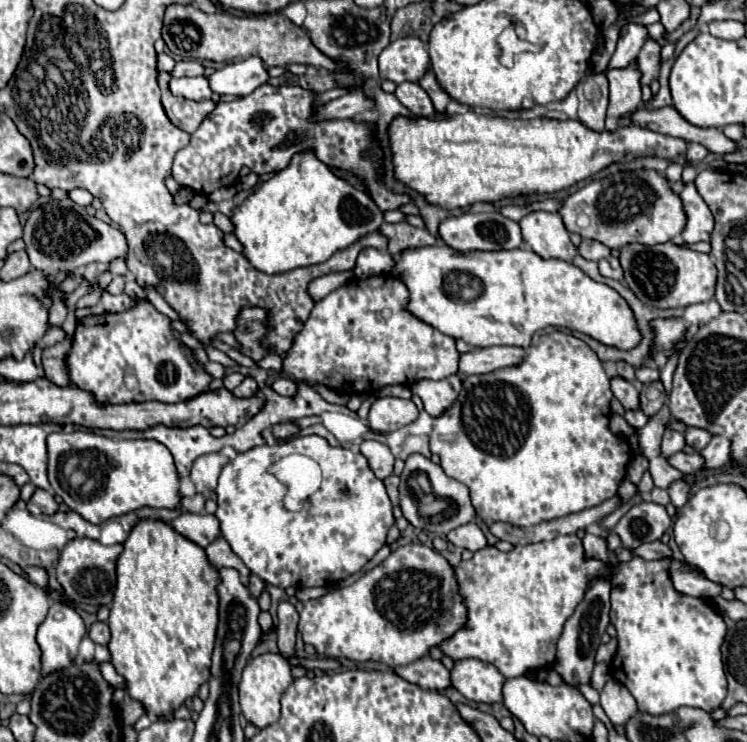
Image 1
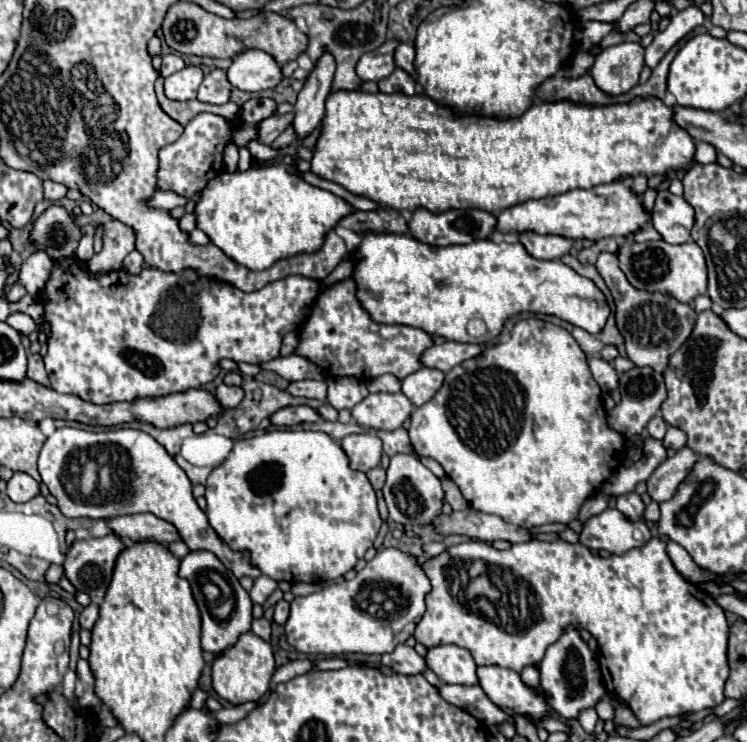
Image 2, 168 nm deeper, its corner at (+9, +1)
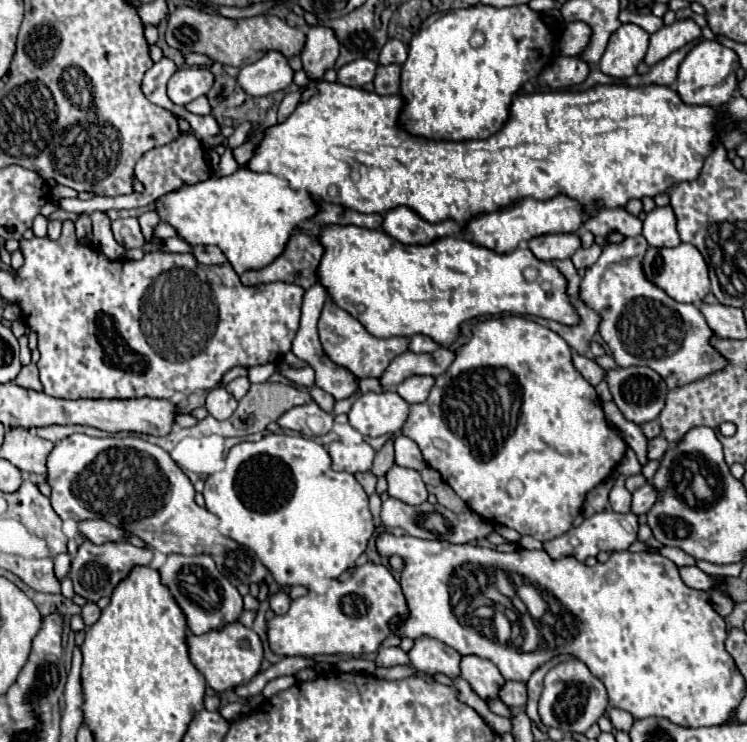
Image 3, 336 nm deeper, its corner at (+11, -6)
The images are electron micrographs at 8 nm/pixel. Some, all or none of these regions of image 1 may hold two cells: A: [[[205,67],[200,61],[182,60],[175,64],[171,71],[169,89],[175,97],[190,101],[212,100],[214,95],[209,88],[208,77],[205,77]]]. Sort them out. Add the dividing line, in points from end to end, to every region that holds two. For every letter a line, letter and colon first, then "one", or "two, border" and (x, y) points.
A: two, border (172, 76), (188, 76), (203, 76)

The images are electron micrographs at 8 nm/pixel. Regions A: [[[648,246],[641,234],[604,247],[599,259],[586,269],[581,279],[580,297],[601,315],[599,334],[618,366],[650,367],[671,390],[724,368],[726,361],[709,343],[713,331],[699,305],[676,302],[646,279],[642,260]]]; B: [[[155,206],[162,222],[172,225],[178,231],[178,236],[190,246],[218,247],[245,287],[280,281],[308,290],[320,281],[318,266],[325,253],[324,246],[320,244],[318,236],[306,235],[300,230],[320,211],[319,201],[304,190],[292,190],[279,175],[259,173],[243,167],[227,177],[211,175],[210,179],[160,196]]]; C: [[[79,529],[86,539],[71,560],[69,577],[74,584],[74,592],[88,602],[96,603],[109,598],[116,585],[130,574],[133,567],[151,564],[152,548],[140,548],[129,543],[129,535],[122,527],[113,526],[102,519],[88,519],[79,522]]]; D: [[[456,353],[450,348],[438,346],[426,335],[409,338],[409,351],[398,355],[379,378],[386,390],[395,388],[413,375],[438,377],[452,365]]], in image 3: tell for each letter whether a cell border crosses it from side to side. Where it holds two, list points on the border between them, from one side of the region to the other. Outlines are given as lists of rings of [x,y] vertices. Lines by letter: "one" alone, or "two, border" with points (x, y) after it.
A: one
B: two, border (299, 229), (291, 232), (284, 249), (271, 262), (258, 270), (246, 270), (239, 276)
C: two, border (86, 539), (95, 544), (128, 540)
D: two, border (438, 348), (430, 352), (414, 352), (411, 349), (409, 350)

